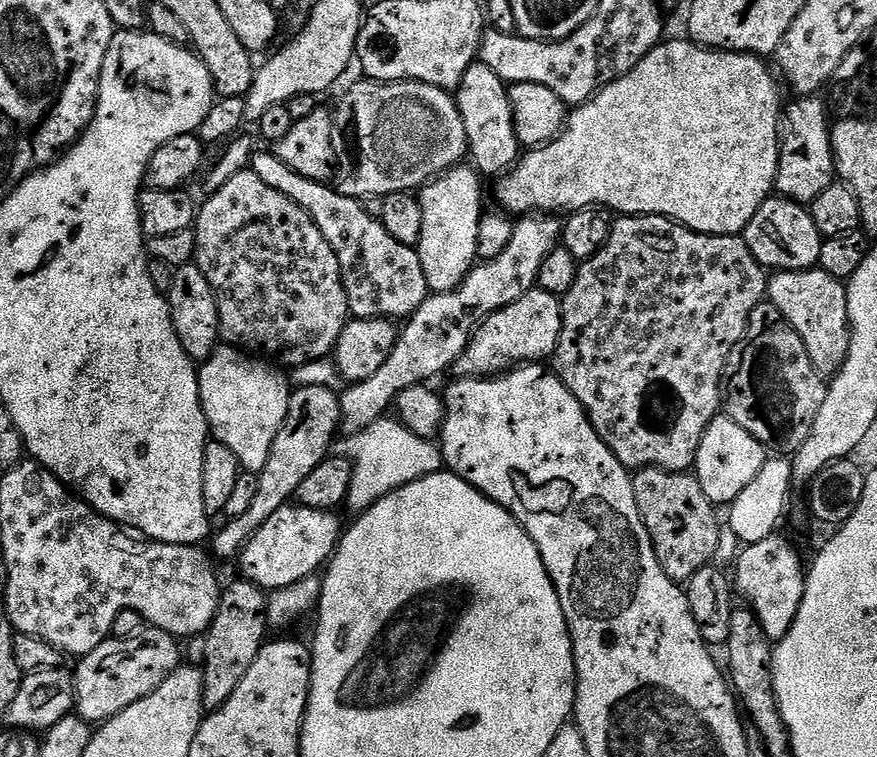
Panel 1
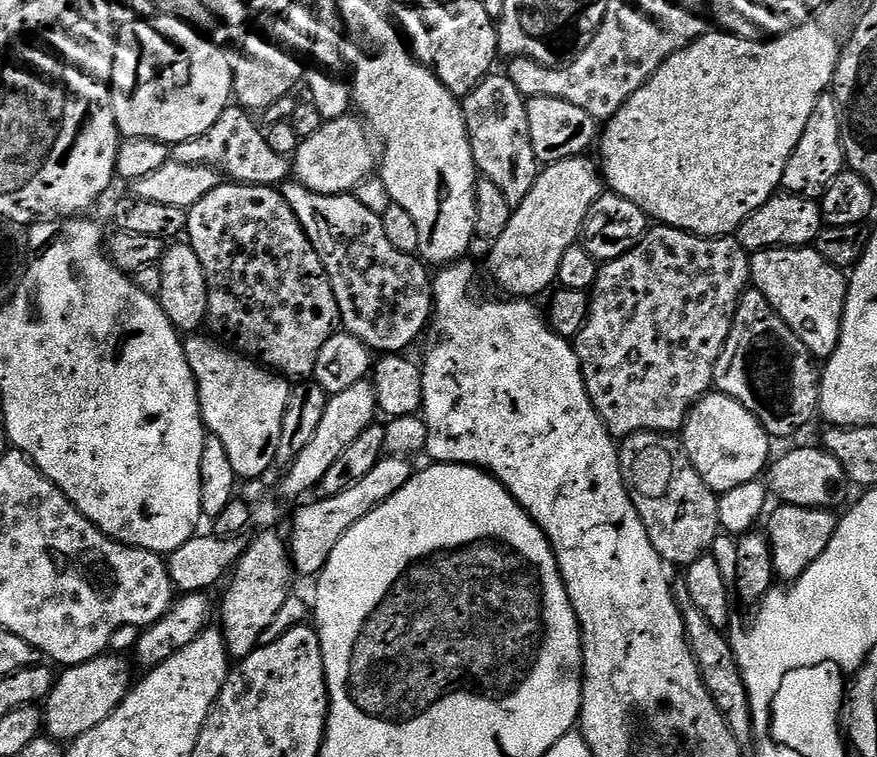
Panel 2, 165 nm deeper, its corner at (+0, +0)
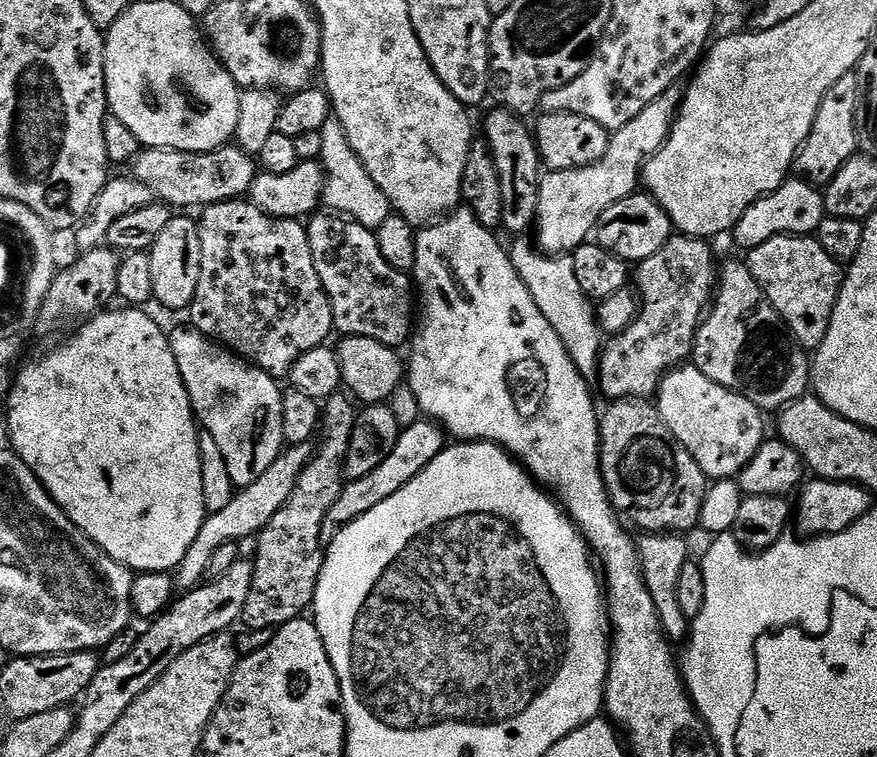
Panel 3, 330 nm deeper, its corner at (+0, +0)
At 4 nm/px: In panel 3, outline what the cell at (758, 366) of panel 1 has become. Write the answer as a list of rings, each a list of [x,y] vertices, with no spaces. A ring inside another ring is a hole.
[[[743,259],[732,260],[725,268],[723,265],[719,269],[718,287],[704,319],[700,322],[690,360],[695,368],[706,374],[706,378],[710,378],[710,382],[718,382],[718,386],[726,386],[742,394],[761,410],[783,410],[794,401],[801,400],[809,391],[812,378],[809,353],[792,337],[783,318],[773,310],[762,286],[758,286],[758,278],[754,278]]]

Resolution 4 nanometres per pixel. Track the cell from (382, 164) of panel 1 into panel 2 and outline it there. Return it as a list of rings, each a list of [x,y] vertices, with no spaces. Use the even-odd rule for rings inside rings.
[[[349,114],[337,120],[325,120],[318,134],[310,134],[301,139],[296,148],[295,179],[310,190],[327,196],[342,196],[360,187],[373,175],[378,160],[372,157],[372,148],[368,145],[370,132],[355,115]]]

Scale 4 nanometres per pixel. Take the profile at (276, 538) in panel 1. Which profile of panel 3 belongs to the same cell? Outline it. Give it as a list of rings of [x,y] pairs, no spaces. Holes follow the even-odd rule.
[[[422,418],[418,423],[403,429],[398,438],[398,446],[394,446],[394,450],[390,450],[389,456],[373,472],[366,474],[366,478],[358,478],[345,483],[342,494],[338,494],[338,502],[334,502],[334,506],[330,506],[330,514],[326,514],[326,522],[322,522],[320,543],[325,546],[332,544],[336,535],[346,526],[350,526],[350,522],[354,522],[358,518],[362,518],[362,514],[374,510],[374,506],[378,506],[378,502],[386,502],[386,498],[398,494],[398,490],[402,490],[402,486],[406,486],[406,482],[418,478],[418,474],[422,474],[422,470],[426,470],[426,466],[430,466],[430,462],[434,462],[434,458],[438,458],[438,454],[443,452],[445,447],[446,433],[444,429],[427,418]]]

